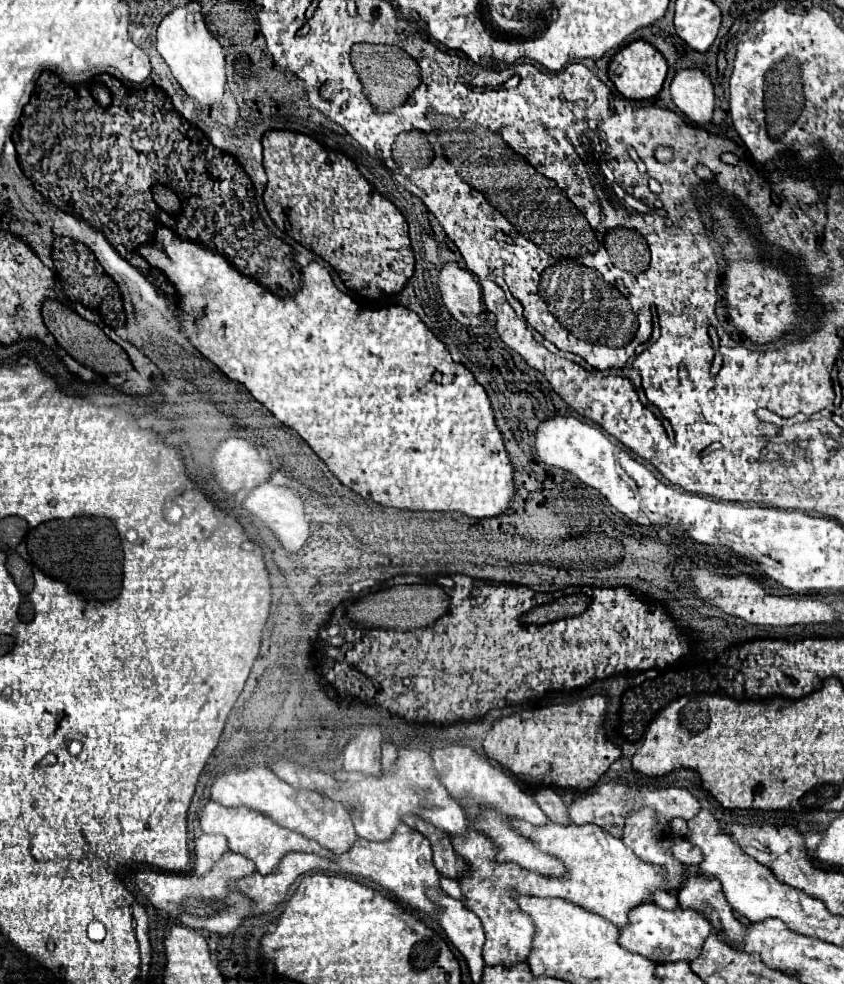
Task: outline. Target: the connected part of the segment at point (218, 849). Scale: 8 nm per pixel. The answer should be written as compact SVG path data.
M200 836L200 838L196 838L194 842L196 842L196 846L194 848L198 848L196 850L196 862L208 862L210 866L220 858L220 854L224 852L224 850L228 850L228 846L226 846L226 838L222 836L222 840L224 842L220 842L220 836Z

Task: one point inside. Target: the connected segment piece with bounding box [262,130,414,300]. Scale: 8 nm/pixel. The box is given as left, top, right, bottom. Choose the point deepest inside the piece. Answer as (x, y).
(316, 195)

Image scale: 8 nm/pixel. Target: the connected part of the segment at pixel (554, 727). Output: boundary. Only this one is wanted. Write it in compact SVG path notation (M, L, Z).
M594 694L572 704L554 704L504 716L494 722L486 736L484 752L528 784L588 790L622 754L612 740L606 740L606 710L608 696Z

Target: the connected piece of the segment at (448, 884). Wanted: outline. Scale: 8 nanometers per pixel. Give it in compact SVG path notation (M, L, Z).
M442 876L442 878L440 878L440 884L442 884L442 890L444 890L446 894L452 894L452 898L458 898L458 900L462 900L462 902L464 902L464 896L462 896L460 886L458 886L458 882L456 882L456 880Z

